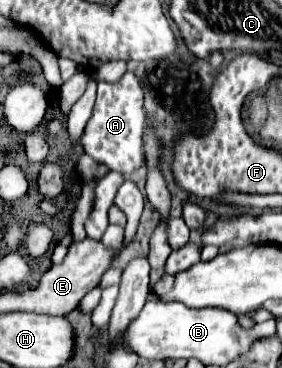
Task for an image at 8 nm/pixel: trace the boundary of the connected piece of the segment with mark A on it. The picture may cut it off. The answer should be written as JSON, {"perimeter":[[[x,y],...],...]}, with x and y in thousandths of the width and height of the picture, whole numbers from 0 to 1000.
{"perimeter":[[[447,193],[433,215],[411,226],[348,220],[348,264],[326,318],[291,361],[291,399],[348,443],[383,448],[390,459],[433,476],[461,476],[504,448],[511,432],[511,394],[504,394],[511,329],[518,329],[511,247],[475,198]]]}

